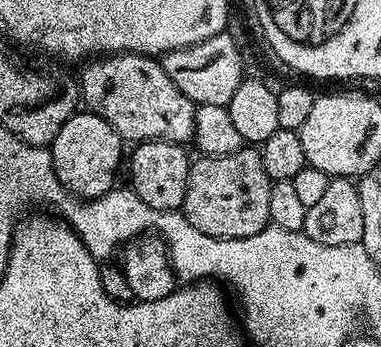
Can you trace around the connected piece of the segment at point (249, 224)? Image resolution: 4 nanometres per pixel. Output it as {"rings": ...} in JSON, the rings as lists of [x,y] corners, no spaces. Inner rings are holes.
{"rings":[[[244,147],[232,155],[219,157],[199,156],[191,164],[188,191],[180,211],[188,223],[192,223],[196,231],[204,231],[204,235],[244,239],[248,235],[256,235],[270,224],[268,191],[271,184],[257,148]]]}

